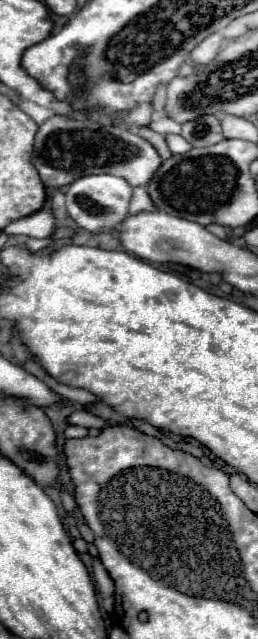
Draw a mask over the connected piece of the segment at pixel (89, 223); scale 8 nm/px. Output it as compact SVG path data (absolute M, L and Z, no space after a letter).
M98 174L98 176L78 178L70 184L66 192L66 210L68 210L68 216L82 230L88 230L92 234L108 234L128 218L132 192L134 192L134 186L130 186L124 178L118 178L118 176Z

